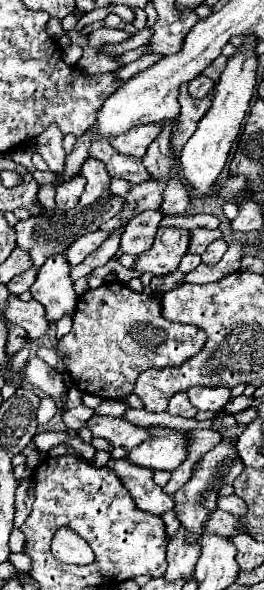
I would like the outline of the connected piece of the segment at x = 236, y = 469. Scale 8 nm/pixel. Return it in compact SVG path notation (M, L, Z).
M228 441L218 443L212 451L208 451L208 453L202 457L202 461L198 463L198 467L196 467L192 479L182 487L182 491L178 491L178 493L174 495L174 511L178 513L180 523L182 523L190 533L194 533L196 537L200 537L204 519L206 519L208 513L216 507L216 493L218 493L218 489L220 489L222 485L226 485L226 483L232 483L232 481L242 473L242 469L244 469L244 465L242 465L242 461L240 461L240 457L238 457L234 445L228 443Z

